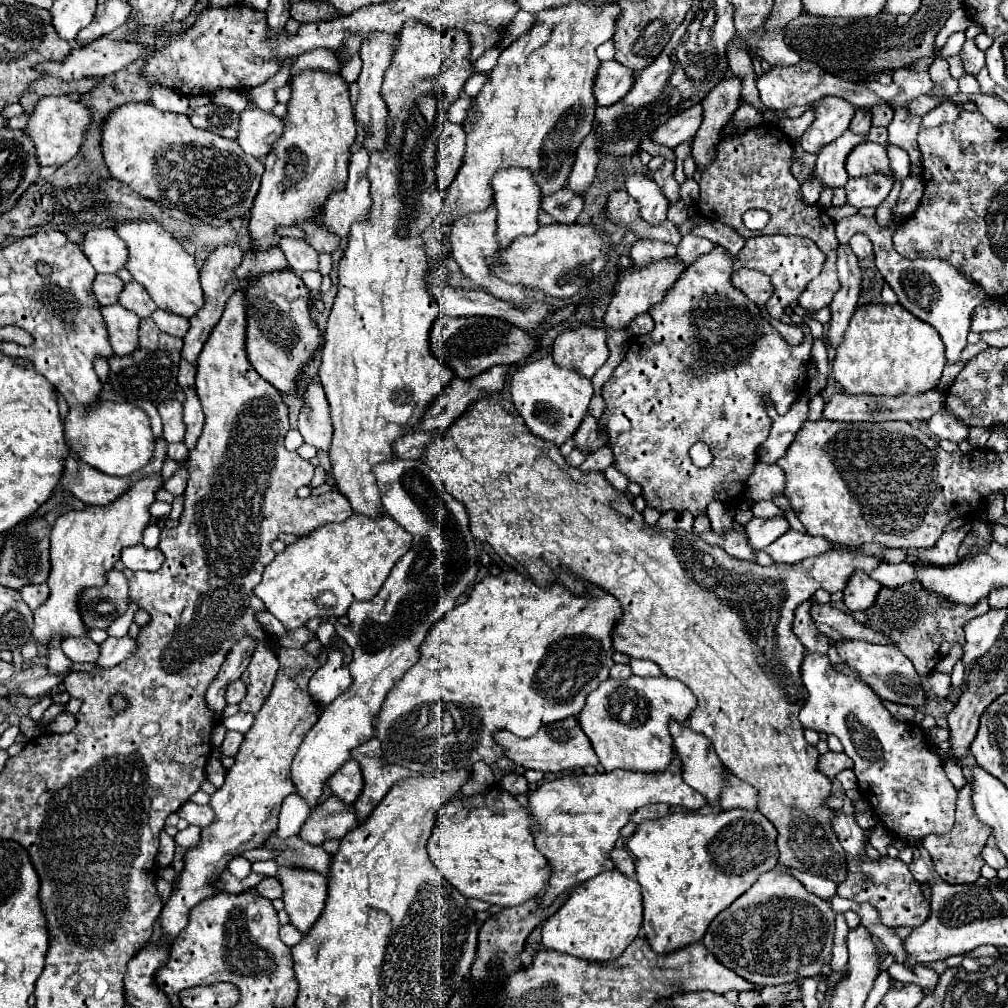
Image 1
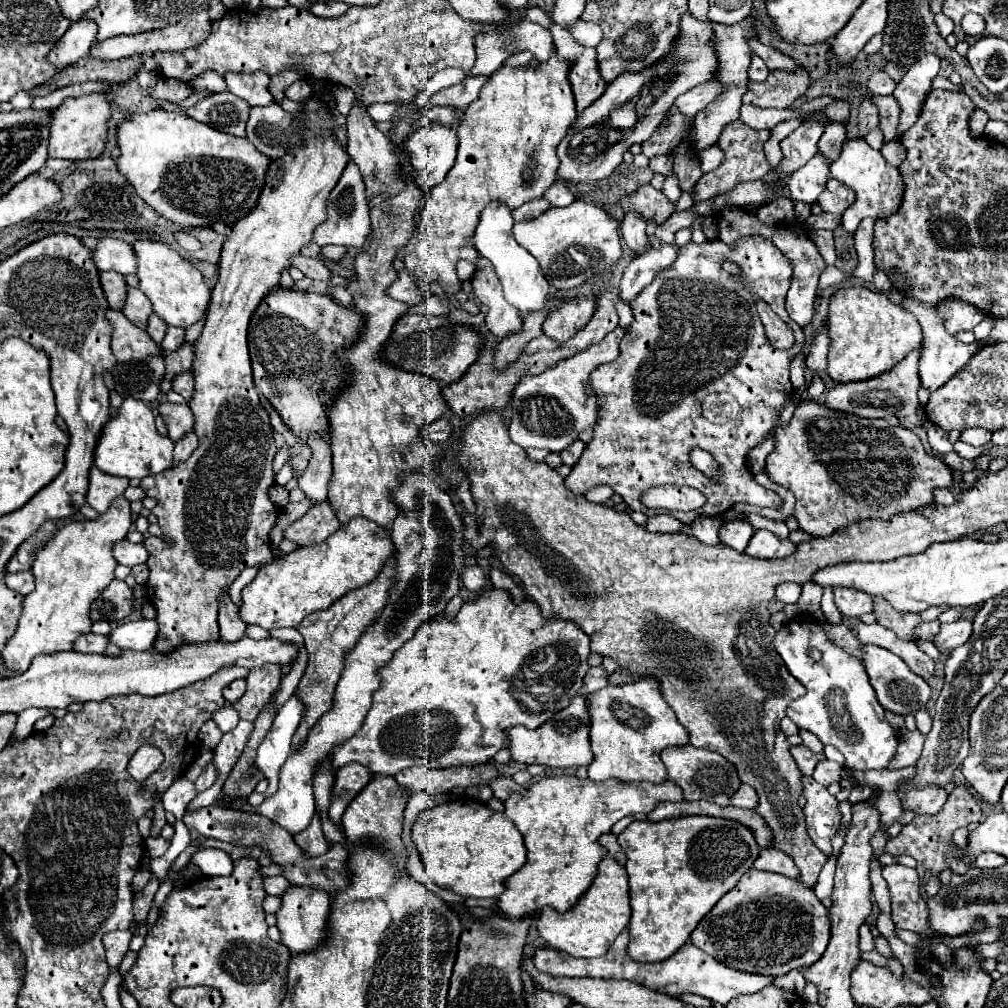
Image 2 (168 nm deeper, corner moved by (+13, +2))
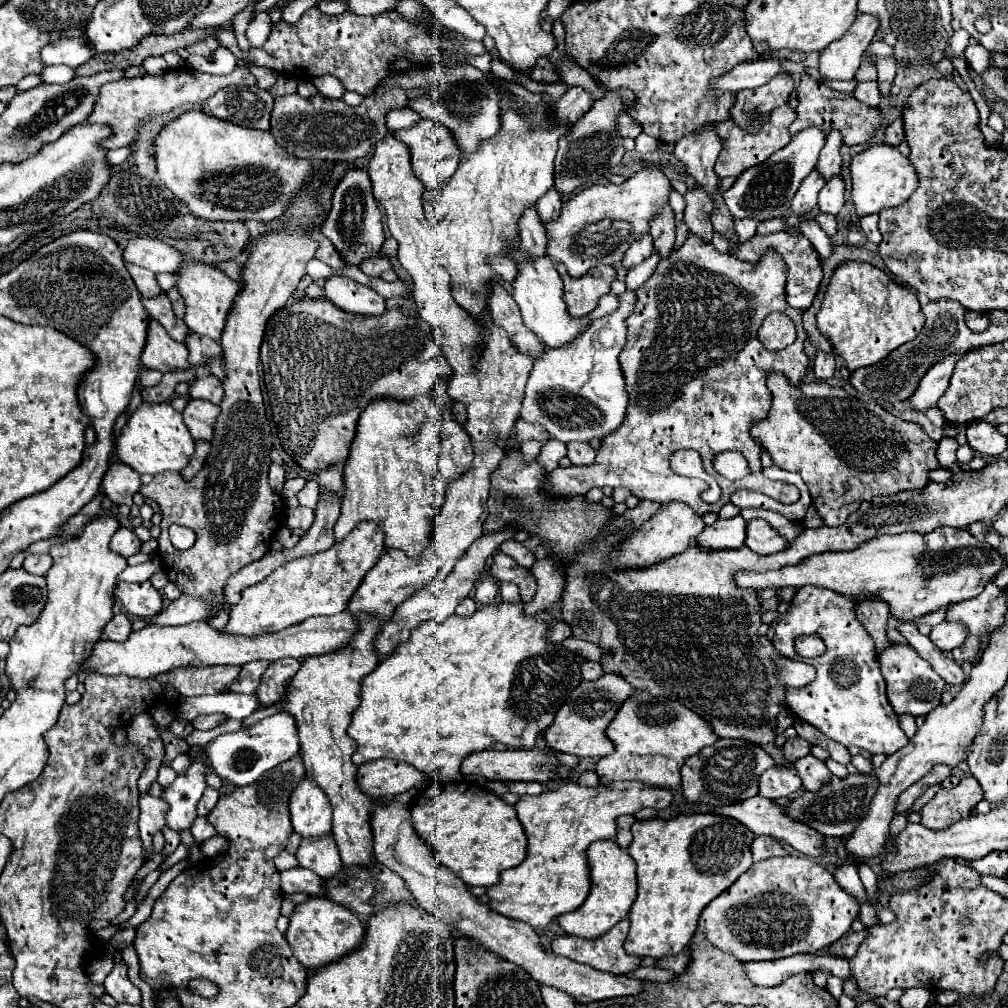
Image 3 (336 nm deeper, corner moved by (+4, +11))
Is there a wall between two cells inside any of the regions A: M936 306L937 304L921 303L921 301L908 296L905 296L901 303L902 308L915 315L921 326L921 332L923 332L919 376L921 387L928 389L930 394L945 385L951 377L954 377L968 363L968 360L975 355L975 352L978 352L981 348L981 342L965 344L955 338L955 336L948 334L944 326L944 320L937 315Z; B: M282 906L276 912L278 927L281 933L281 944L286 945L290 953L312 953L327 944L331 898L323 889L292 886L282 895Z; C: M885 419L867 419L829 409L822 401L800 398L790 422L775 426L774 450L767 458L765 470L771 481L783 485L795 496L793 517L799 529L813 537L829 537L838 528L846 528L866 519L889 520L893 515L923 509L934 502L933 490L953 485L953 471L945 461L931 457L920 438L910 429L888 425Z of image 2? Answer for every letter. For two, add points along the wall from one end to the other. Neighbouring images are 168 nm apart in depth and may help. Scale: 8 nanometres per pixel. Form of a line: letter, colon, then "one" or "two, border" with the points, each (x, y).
A: one
B: one
C: one

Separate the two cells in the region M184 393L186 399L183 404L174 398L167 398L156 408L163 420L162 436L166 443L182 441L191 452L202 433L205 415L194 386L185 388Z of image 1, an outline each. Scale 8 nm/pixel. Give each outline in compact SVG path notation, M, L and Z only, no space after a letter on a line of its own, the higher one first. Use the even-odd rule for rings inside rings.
M194 386L184 389L186 396L183 402L183 421L186 427L186 433L182 442L187 446L188 452L195 448L195 444L202 433L205 422L205 415L203 413L199 396L196 395Z
M174 398L164 399L158 403L157 411L163 420L163 439L166 443L176 443L184 439L186 427L183 421L183 405Z

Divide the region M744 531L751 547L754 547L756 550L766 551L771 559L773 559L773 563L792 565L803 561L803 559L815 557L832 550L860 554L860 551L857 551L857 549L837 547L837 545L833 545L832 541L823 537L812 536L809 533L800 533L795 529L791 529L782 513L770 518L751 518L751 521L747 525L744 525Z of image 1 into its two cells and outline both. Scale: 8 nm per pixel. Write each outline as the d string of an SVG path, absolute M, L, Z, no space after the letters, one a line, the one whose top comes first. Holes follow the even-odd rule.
M782 513L770 518L751 518L751 521L744 525L748 542L756 550L764 550L781 535L788 532L789 528L790 525Z
M791 528L764 549L773 559L773 563L788 565L799 563L803 559L815 557L832 550L860 554L860 551L857 551L857 549L837 547L837 545L833 545L832 541L823 537L812 536L809 533L800 533Z

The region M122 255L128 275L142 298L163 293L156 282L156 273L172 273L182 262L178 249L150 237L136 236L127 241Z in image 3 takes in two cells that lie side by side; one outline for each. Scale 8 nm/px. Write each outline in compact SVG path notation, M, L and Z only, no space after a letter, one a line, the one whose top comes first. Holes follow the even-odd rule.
M136 236L127 241L122 255L124 263L136 264L153 273L172 273L182 262L178 249L150 237Z
M125 263L125 267L142 298L151 298L163 293L156 282L156 273L131 263Z

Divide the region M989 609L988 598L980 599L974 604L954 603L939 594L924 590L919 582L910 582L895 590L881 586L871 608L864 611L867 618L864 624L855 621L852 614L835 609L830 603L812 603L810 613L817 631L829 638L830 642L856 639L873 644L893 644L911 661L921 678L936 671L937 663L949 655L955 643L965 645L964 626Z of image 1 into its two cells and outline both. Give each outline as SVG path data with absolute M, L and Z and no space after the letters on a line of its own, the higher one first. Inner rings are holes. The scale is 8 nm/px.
M910 582L895 590L881 586L871 608L864 611L867 618L864 626L886 635L891 644L911 661L921 678L936 671L937 663L949 655L955 643L965 645L964 626L989 609L988 598L974 604L954 603L939 594L924 590L919 582Z
M812 603L810 610L817 631L829 638L830 642L856 639L873 644L891 644L886 635L865 627L864 624L855 621L852 614L835 609L830 603Z

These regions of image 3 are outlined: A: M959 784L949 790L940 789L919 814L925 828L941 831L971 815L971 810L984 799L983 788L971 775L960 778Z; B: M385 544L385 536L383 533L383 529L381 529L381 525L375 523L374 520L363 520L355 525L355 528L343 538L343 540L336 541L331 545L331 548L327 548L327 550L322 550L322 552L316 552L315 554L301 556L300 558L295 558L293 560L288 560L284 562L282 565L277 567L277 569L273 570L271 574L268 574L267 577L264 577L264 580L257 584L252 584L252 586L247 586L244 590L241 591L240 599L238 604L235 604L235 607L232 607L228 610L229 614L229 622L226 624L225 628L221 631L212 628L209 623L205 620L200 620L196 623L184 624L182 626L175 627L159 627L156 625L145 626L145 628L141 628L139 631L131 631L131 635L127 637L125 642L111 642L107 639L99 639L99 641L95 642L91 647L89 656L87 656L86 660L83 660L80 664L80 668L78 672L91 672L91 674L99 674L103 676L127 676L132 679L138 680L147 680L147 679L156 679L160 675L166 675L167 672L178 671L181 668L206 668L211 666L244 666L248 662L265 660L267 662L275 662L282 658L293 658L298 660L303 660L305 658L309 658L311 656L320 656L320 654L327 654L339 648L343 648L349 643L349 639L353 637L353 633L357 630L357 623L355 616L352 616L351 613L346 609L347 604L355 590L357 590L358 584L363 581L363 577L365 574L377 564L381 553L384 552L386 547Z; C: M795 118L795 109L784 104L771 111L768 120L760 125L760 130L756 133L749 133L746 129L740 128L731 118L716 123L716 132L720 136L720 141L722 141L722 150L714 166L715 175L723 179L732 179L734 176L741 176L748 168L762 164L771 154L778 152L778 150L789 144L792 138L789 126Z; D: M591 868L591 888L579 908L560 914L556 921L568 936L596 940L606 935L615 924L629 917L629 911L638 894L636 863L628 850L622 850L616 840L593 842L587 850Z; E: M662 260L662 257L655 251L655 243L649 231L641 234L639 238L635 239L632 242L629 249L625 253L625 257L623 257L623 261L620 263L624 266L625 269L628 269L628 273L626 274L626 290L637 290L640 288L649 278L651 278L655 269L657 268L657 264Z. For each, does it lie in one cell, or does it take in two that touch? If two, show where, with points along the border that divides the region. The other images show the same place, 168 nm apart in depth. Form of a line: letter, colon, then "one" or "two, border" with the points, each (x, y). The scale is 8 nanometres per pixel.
A: one
B: two, border (346, 609), (330, 615), (313, 615), (282, 629), (256, 635), (233, 634), (221, 631)
C: one
D: one
E: two, border (654, 250), (640, 263), (628, 269)

